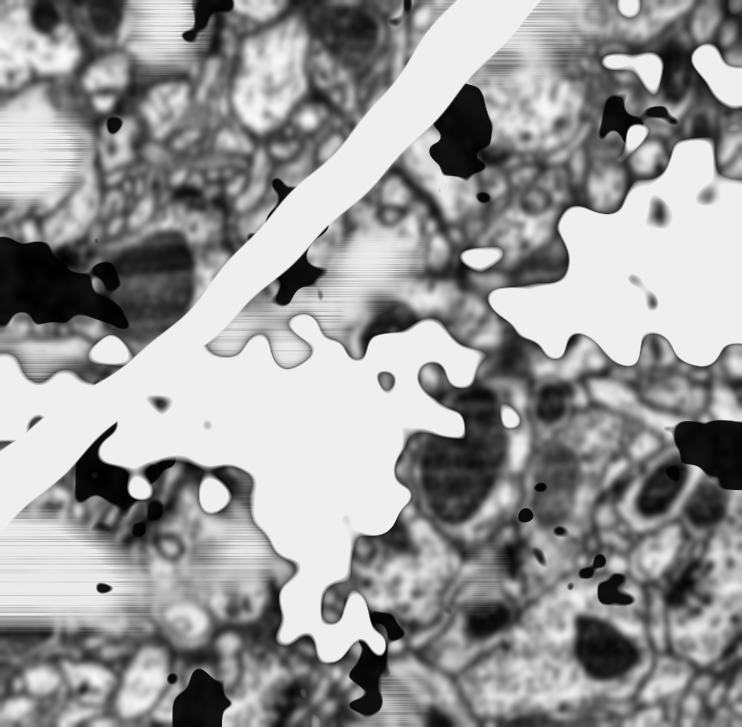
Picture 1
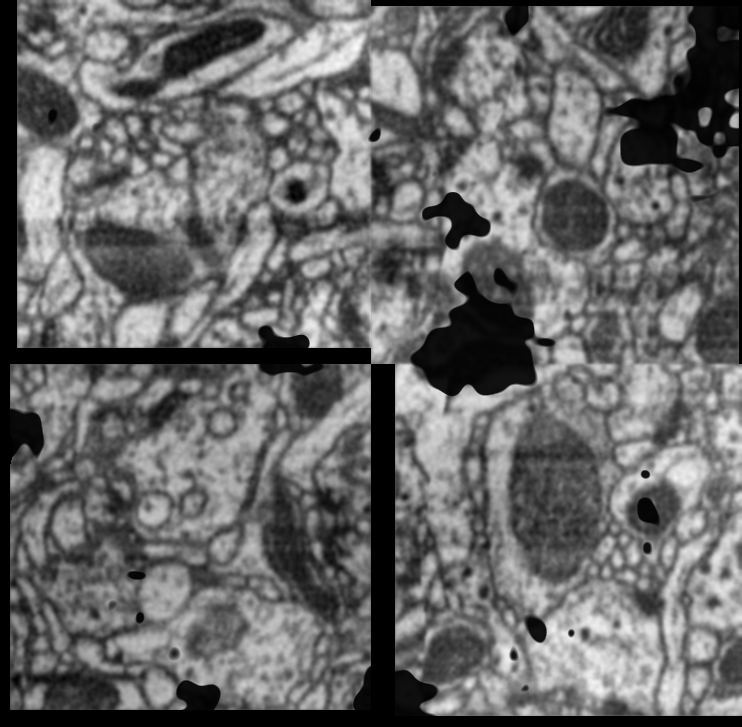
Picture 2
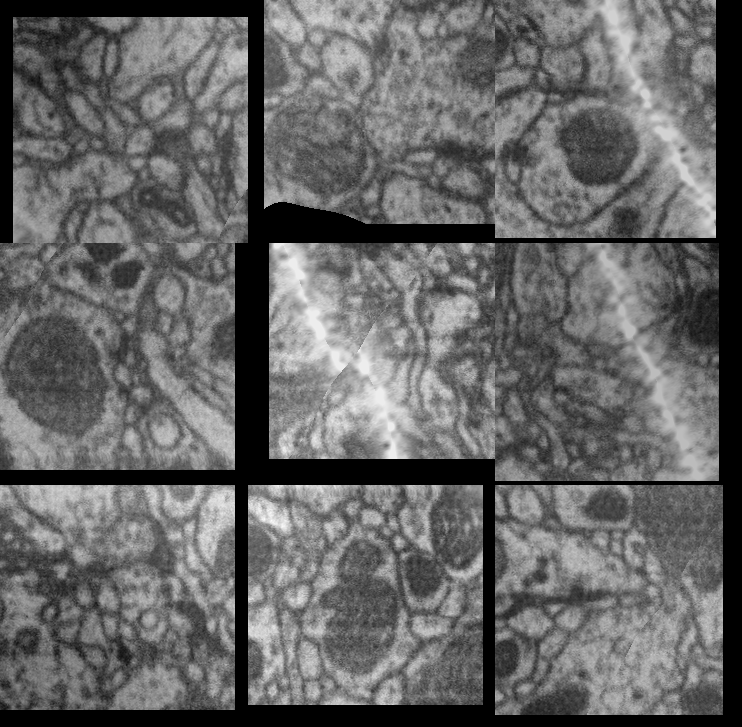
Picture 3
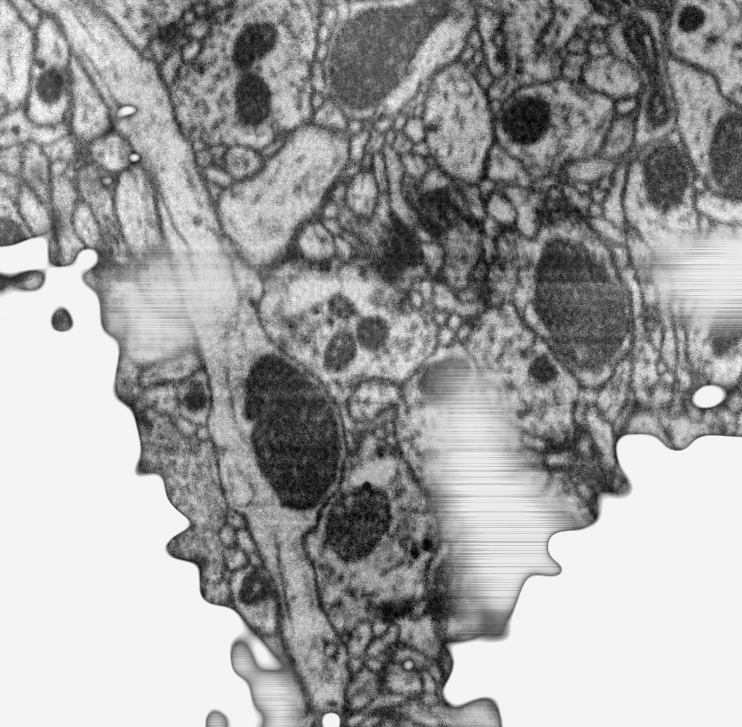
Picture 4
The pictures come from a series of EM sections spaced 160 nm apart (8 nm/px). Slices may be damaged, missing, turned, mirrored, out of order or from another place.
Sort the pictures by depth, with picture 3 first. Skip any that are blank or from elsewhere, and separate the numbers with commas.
3, 2, 1, 4

